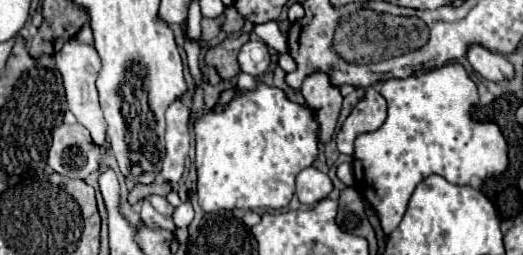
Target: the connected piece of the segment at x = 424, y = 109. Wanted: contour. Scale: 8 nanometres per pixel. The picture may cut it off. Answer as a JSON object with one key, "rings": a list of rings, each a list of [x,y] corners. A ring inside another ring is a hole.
{"rings":[[[459,63],[423,75],[389,79],[381,83],[381,95],[387,99],[389,115],[377,133],[357,137],[353,171],[355,189],[377,209],[387,235],[397,229],[413,189],[425,177],[437,173],[449,183],[467,185],[473,175],[487,179],[507,169],[507,143],[499,127],[471,119],[471,107],[479,103],[479,95]]]}

